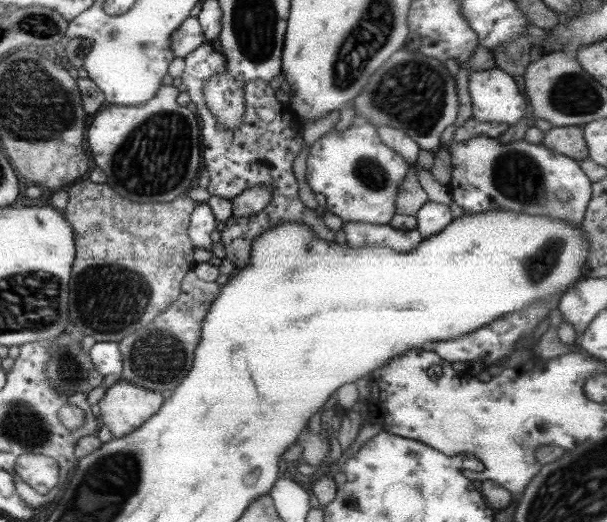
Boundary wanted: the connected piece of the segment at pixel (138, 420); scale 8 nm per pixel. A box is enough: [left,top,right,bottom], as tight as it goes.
[98,382,165,438]

